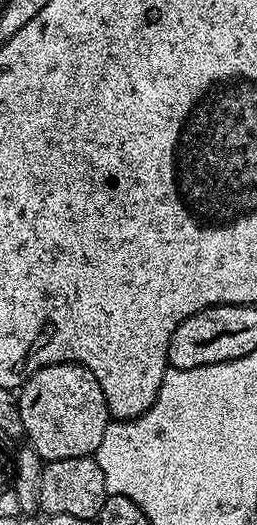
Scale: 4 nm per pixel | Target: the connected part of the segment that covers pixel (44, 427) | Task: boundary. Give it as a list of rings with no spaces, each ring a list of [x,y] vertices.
[[[50,364],[33,374],[18,389],[23,431],[30,447],[44,460],[94,456],[109,423],[101,382],[80,364]]]

